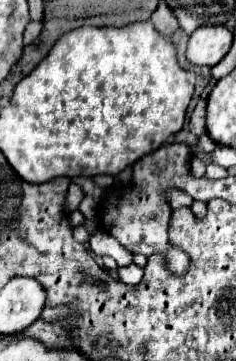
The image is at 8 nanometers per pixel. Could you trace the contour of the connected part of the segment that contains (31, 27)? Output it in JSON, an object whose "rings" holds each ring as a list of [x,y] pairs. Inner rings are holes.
{"rings":[[[30,22],[24,30],[24,46],[30,46],[38,38],[40,30],[42,30],[42,22]]]}

